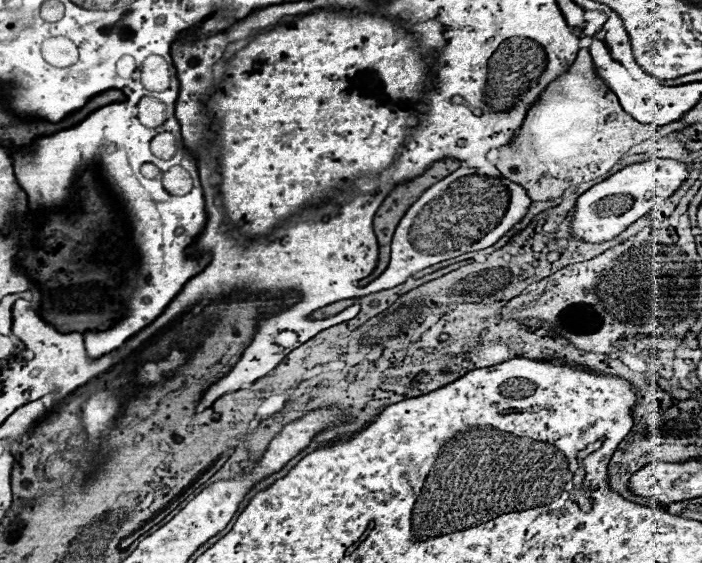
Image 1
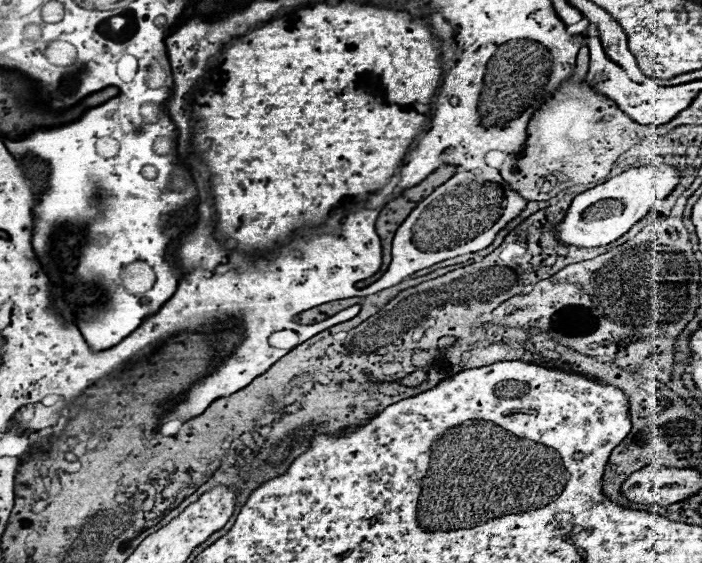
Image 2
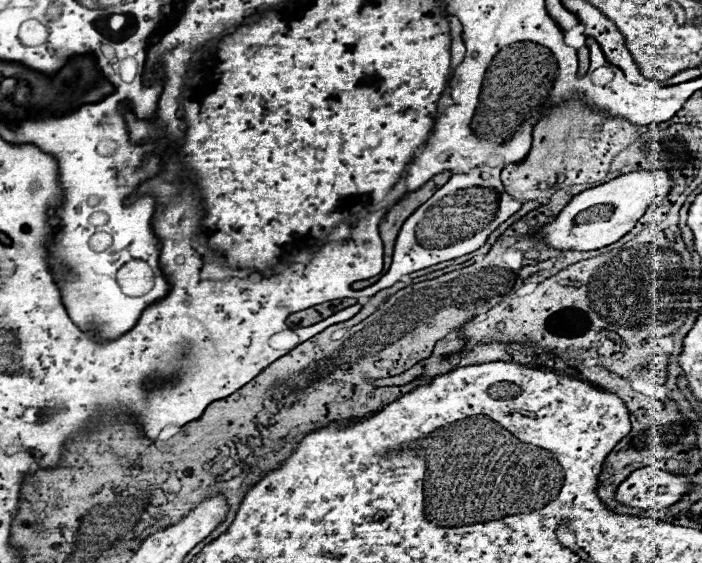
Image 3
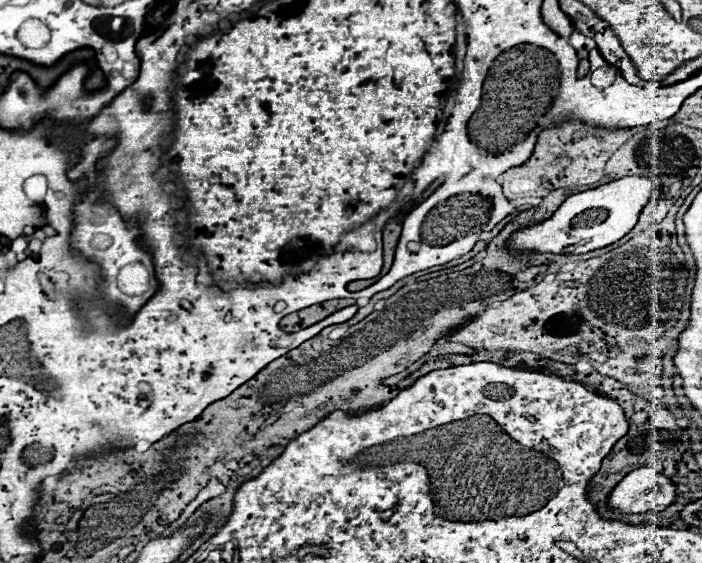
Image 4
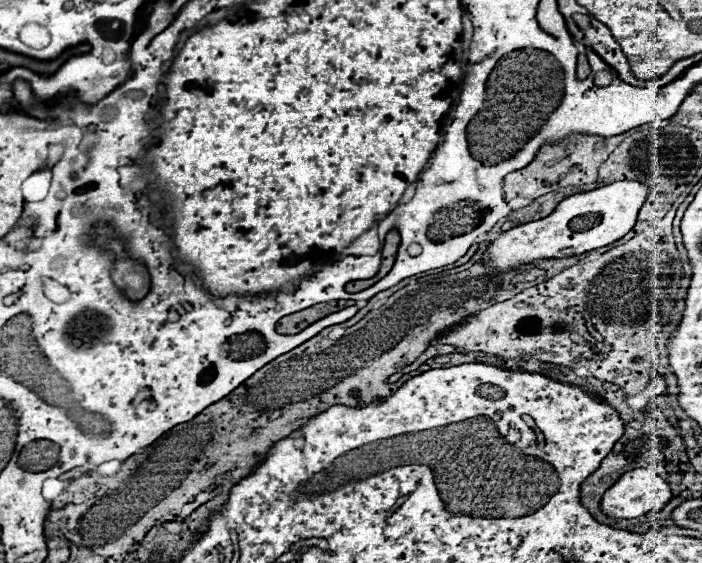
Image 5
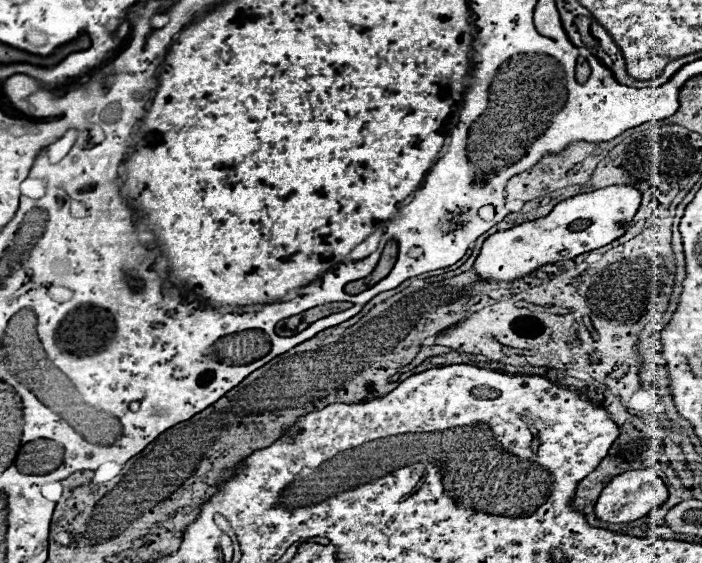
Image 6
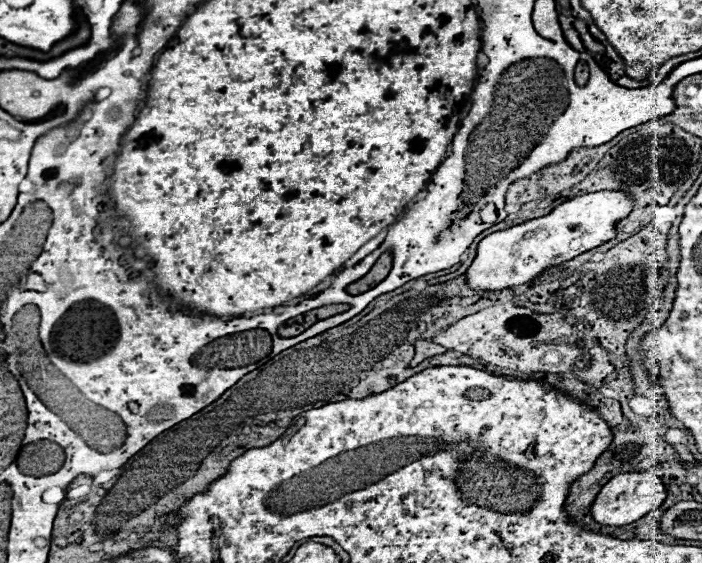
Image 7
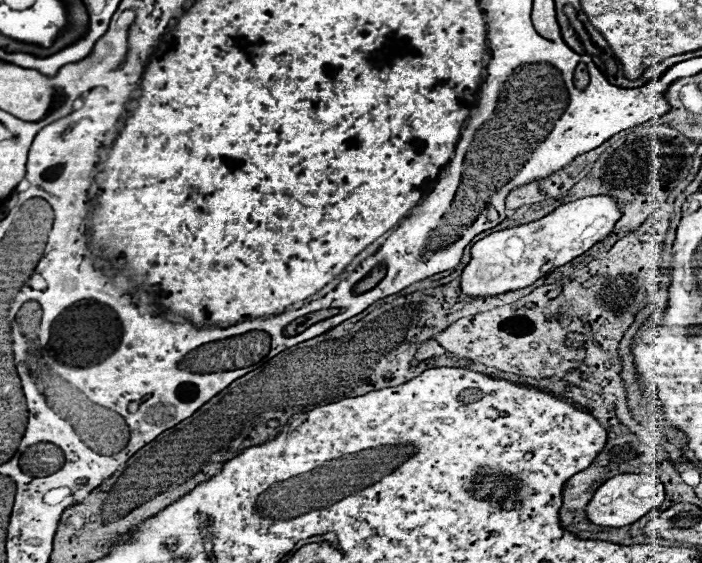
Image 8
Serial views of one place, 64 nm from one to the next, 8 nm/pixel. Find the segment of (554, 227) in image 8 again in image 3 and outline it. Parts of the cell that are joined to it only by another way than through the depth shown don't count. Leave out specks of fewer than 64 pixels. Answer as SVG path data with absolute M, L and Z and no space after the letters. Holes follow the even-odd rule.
M666 168L638 170L638 172L622 174L606 184L600 184L596 188L590 188L590 190L576 194L564 206L564 210L558 214L558 218L538 232L538 238L542 238L546 244L550 244L552 248L558 248L558 250L586 252L586 250L598 250L598 248L610 246L610 244L618 242L624 234L628 234L652 204L660 204L668 196L670 188L672 188L672 178L670 178ZM602 204L614 206L612 214L606 216L604 220L592 218L590 216L592 208L598 208ZM580 212L582 212L582 222L578 222Z

